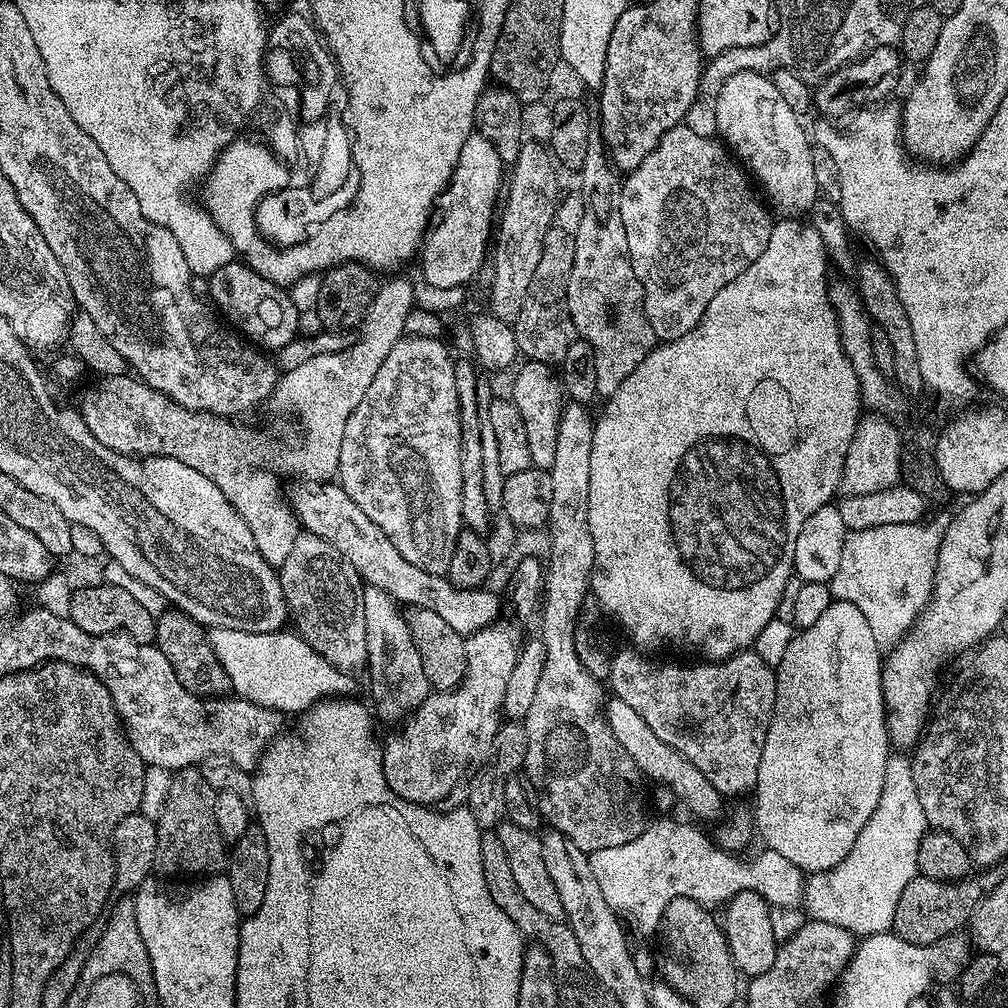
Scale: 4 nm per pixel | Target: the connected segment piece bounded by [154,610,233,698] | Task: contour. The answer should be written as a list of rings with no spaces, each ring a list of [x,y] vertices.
[[[165,610],[161,616],[156,617],[154,643],[162,650],[162,654],[166,654],[166,662],[174,666],[174,674],[178,674],[178,682],[182,682],[186,690],[201,698],[223,698],[233,691],[230,675],[223,669],[205,625],[190,618],[190,614],[179,610]]]

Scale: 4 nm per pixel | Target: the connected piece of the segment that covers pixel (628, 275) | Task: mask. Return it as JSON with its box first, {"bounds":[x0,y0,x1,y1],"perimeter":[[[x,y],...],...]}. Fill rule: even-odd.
{"bounds":[568,138,658,397],"perimeter":[[[593,138],[590,150],[586,150],[586,162],[578,169],[580,176],[579,191],[584,198],[586,214],[582,214],[582,223],[578,225],[574,242],[574,270],[570,270],[570,286],[568,287],[568,305],[570,318],[574,318],[576,335],[585,340],[594,350],[594,358],[598,366],[597,393],[601,397],[613,396],[618,388],[632,374],[646,354],[657,347],[658,341],[644,309],[644,291],[642,282],[638,282],[638,274],[634,274],[632,259],[628,253],[626,242],[626,226],[622,226],[622,176],[608,158],[604,141]]]}

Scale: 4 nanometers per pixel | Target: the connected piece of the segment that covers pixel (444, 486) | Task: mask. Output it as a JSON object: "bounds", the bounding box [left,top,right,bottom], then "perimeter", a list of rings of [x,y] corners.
{"bounds":[338,335,465,575],"perimeter":[[[405,335],[386,354],[382,370],[374,374],[366,398],[346,422],[338,483],[354,498],[362,514],[398,546],[398,554],[430,574],[445,575],[451,568],[454,548],[465,527],[462,510],[462,426],[456,364],[443,339]]]}

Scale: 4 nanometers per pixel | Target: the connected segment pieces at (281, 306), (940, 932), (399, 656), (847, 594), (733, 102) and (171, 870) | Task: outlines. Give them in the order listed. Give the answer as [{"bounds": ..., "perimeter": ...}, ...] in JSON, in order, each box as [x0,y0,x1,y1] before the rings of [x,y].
[{"bounds":[207,262,300,350],"perimeter":[[[233,262],[222,266],[222,270],[218,270],[207,281],[208,288],[212,291],[211,303],[215,305],[221,313],[222,311],[228,315],[227,323],[233,329],[239,330],[251,343],[259,346],[264,350],[272,350],[268,348],[284,348],[292,339],[297,339],[300,331],[300,323],[298,322],[298,309],[294,306],[291,295],[281,285],[270,282],[266,278],[262,278],[262,274],[258,274],[255,267],[248,268],[244,262]]]},{"bounds":[892,870,1001,946],"perimeter":[[[984,870],[981,876],[973,875],[971,878],[963,880],[935,880],[922,875],[916,877],[906,886],[900,901],[898,901],[897,913],[894,914],[892,928],[896,935],[911,944],[922,944],[925,946],[936,946],[947,941],[953,934],[961,931],[960,927],[967,925],[975,916],[980,901],[994,890],[994,886],[999,882],[1001,873],[996,870]]]},{"bounds":[364,586,430,722],"perimeter":[[[378,586],[365,587],[364,609],[368,650],[366,673],[372,679],[372,696],[376,699],[374,712],[381,721],[400,722],[411,716],[418,706],[422,706],[430,694],[428,679],[422,670],[422,654],[418,654],[407,615],[398,607],[396,599],[386,594],[386,590],[378,590]]]},{"bounds":[830,518,947,650],"perimeter":[[[928,518],[917,524],[874,526],[845,535],[842,562],[830,581],[832,595],[866,614],[881,650],[895,648],[928,605],[936,581],[938,550],[947,529],[947,519]]]},{"bounds":[714,72,821,218],"perimeter":[[[743,72],[736,74],[720,93],[714,97],[716,106],[716,127],[721,141],[738,157],[739,163],[754,177],[755,183],[762,189],[763,195],[770,201],[771,207],[780,211],[784,218],[800,218],[812,208],[816,196],[821,195],[818,182],[814,178],[813,141],[808,141],[804,133],[801,117],[786,106],[782,94],[774,88],[774,82],[763,72]]]},{"bounds":[154,767,230,878],"perimeter":[[[199,767],[181,768],[173,775],[170,794],[166,794],[162,814],[155,820],[158,846],[154,850],[154,868],[161,877],[196,878],[227,869],[230,852],[218,830],[216,794]]]}]

